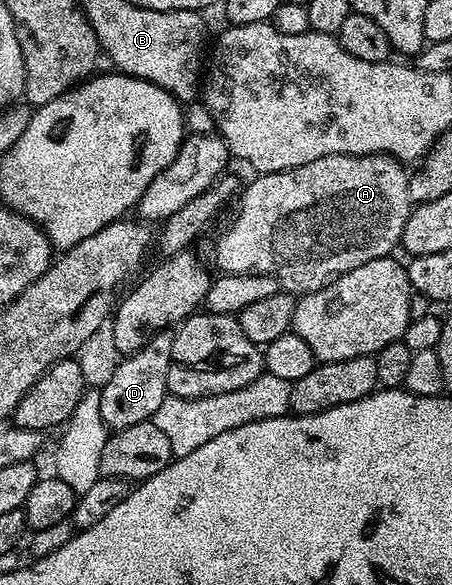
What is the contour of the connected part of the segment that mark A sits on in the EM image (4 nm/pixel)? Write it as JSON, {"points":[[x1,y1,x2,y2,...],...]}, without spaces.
{"points":[[330,155,329,157,317,157,317,161,309,161,309,165,297,165,293,169,285,169,277,173,262,173,254,176,255,180,251,184,242,188,238,196,237,204,239,208,235,211,235,220,224,229,219,235,219,240,215,243,215,263,218,270,224,275,236,275,237,273,265,273,273,276,282,290,298,297,308,295,311,291,321,289,331,282,336,275,344,275,357,265,365,265,365,261,374,259,386,259,392,254,394,247,400,246,405,221,411,216,412,202,409,197,409,171,399,160,391,158,390,155]]}

